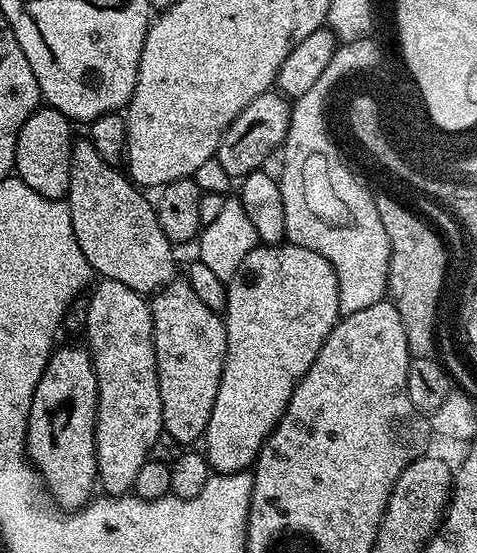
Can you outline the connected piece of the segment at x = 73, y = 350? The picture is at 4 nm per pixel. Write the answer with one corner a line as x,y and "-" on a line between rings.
78,344
54,347
35,386
31,414
27,418
25,454
41,477
45,491
62,510
85,507
94,499
99,484
95,450
97,379
88,347

